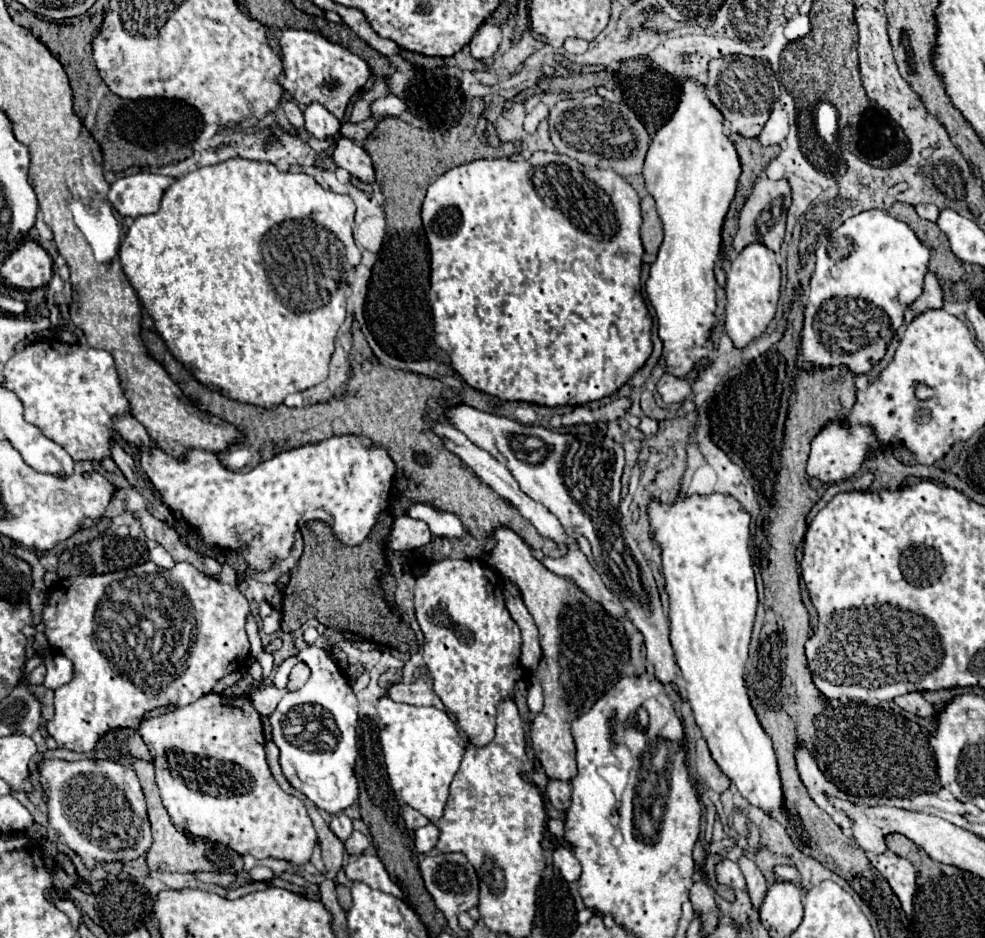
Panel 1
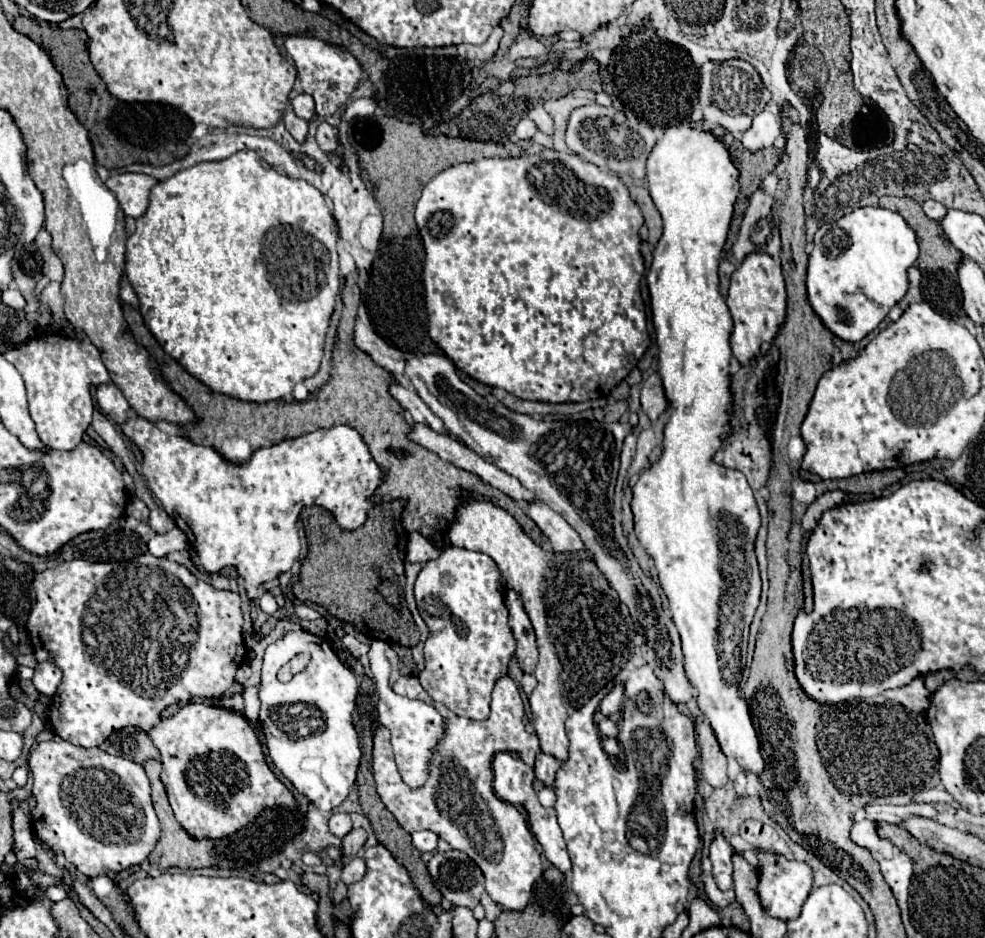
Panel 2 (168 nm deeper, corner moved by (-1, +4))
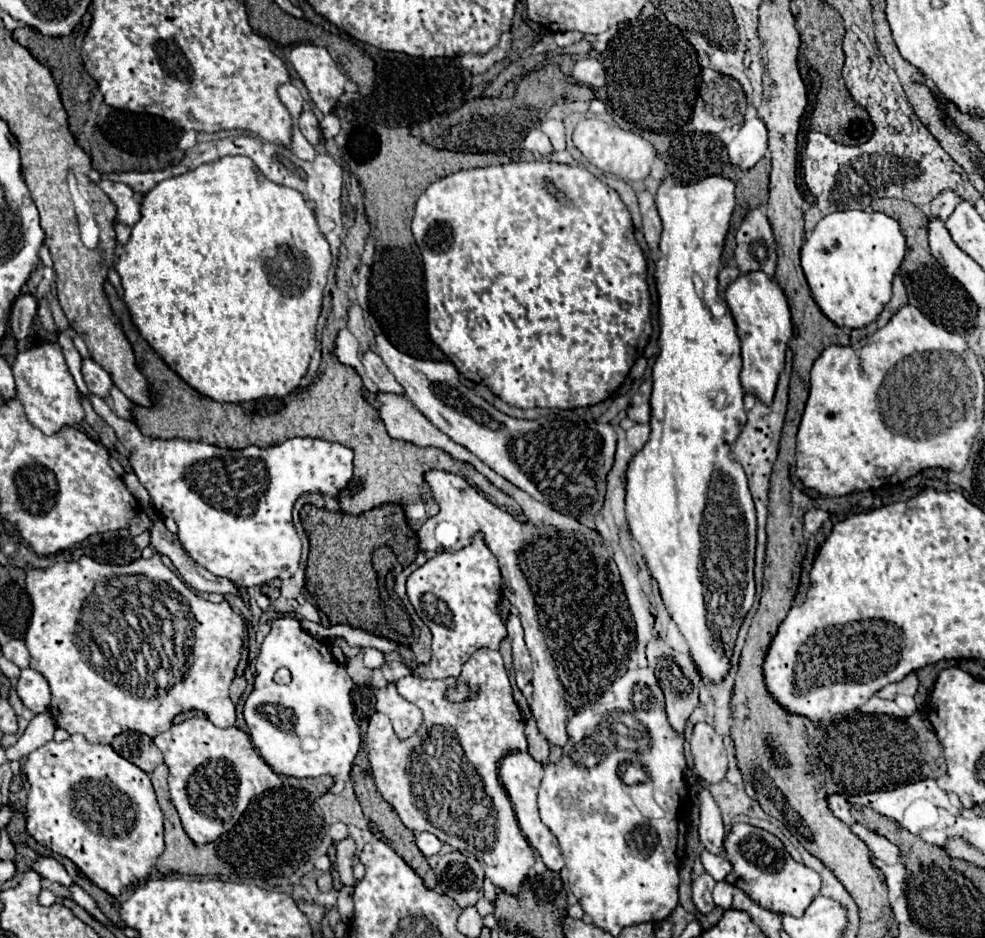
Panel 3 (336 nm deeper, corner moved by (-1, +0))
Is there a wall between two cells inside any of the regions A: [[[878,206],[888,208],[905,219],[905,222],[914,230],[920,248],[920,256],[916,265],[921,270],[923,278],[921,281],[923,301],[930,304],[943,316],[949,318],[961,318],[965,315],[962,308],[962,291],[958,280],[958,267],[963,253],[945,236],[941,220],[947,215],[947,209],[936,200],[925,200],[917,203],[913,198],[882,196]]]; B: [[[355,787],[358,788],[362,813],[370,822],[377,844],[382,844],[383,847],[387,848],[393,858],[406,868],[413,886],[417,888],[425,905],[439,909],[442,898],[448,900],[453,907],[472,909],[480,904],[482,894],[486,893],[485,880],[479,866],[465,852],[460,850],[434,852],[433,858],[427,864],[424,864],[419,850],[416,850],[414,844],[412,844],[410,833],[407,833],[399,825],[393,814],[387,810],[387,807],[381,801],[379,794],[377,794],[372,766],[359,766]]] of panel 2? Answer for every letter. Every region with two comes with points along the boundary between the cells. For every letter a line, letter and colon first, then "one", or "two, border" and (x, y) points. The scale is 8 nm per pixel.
A: two, border (920, 203), (921, 209), (930, 218), (939, 221)
B: two, border (426, 864), (432, 884), (442, 897)

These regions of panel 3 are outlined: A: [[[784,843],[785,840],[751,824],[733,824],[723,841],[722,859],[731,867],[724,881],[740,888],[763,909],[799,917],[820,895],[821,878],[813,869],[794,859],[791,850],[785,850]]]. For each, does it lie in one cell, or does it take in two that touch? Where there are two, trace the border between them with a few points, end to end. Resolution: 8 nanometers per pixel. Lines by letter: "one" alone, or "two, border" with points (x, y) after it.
A: one

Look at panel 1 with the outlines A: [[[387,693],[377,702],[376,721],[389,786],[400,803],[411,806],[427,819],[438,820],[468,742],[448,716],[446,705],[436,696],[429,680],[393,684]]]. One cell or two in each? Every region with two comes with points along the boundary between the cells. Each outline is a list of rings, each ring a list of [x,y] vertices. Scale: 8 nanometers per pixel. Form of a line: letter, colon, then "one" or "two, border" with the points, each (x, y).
A: two, border (387, 696), (398, 702), (418, 706), (433, 705), (446, 712)

